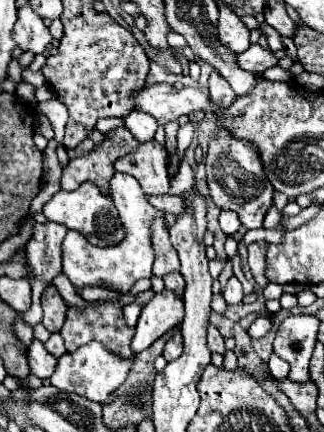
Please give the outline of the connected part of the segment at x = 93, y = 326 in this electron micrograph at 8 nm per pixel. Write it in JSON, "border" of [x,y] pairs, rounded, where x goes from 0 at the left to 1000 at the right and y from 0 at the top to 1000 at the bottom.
{"border":[[[290,697],[290,701],[272,701],[259,715],[216,711],[204,725],[204,748],[198,748],[185,775],[198,780],[198,799],[204,799],[210,817],[235,813],[241,803],[253,803],[278,789],[302,789],[370,831],[407,831],[420,822],[401,808],[401,789],[414,780],[414,757],[389,752],[370,697]]]}

